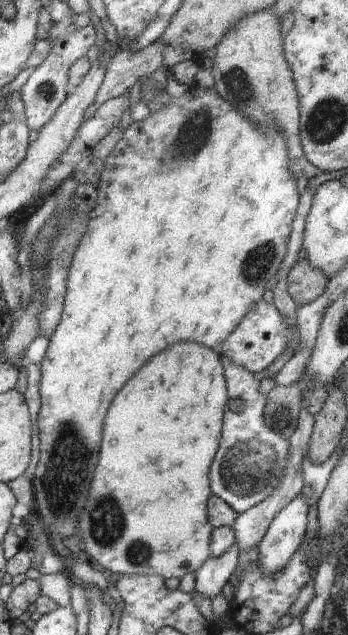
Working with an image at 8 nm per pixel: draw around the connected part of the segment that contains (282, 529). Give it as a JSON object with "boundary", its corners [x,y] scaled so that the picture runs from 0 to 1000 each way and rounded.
{"boundary":[[[859,776],[787,813],[764,839],[739,855],[741,880],[736,883],[750,893],[756,906],[770,907],[796,896],[810,896],[848,865],[862,858],[876,844],[885,802],[882,789],[874,786],[871,778]]]}

